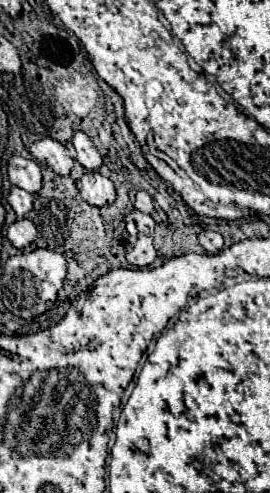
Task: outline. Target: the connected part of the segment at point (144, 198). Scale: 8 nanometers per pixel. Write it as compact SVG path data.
M139 191L137 193L137 199L135 199L135 207L139 207L145 213L153 213L153 199L149 197L149 193Z

